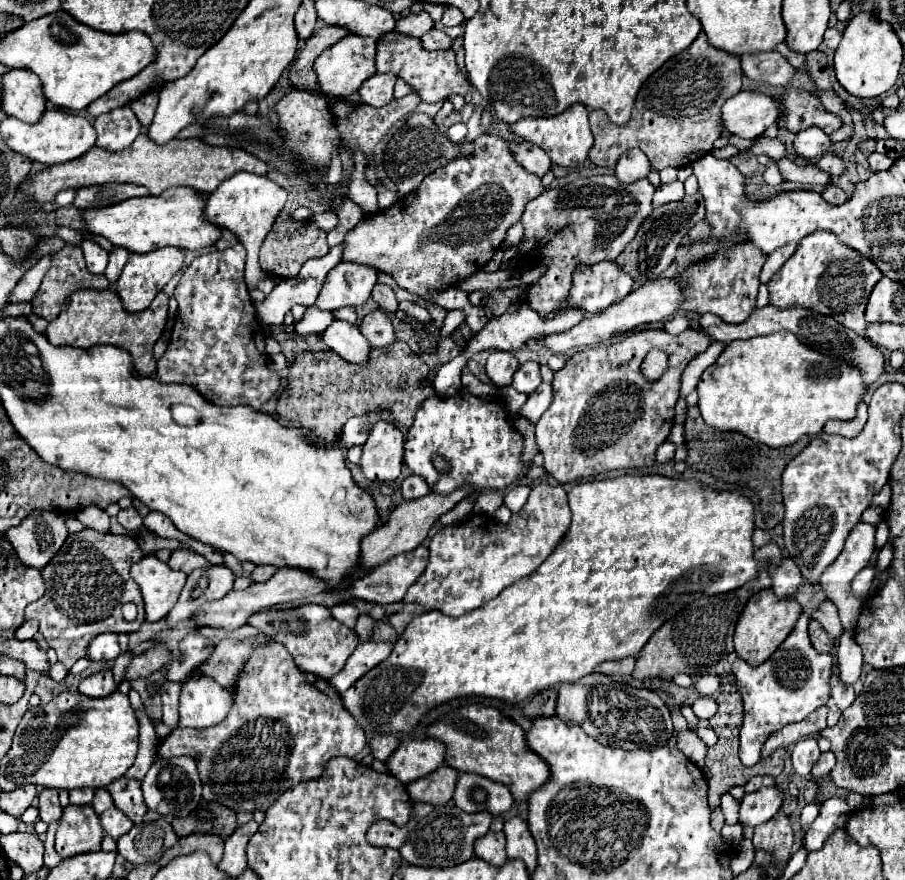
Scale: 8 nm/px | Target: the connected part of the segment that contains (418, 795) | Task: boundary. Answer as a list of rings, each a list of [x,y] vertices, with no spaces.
[[[438,767],[438,771],[426,775],[424,779],[416,779],[406,785],[408,795],[414,801],[424,801],[430,805],[444,805],[452,799],[454,787],[456,787],[456,775],[452,767]]]

